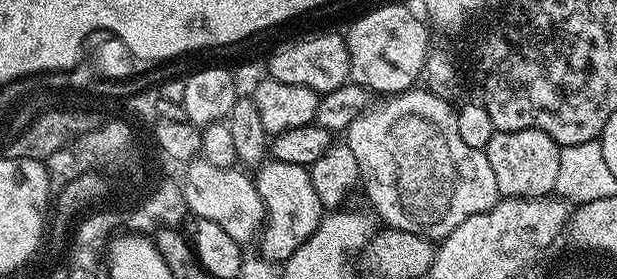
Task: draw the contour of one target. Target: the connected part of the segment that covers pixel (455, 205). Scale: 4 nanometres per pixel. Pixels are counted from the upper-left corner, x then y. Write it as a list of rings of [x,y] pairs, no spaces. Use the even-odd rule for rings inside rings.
[[[426,87],[407,89],[404,93],[396,93],[379,100],[382,102],[378,106],[375,104],[373,107],[363,110],[362,113],[356,115],[356,119],[353,119],[351,125],[344,132],[344,143],[348,147],[352,147],[352,155],[356,155],[361,188],[363,190],[366,188],[366,197],[372,205],[370,207],[381,220],[382,217],[386,220],[385,224],[389,228],[399,229],[400,231],[412,231],[412,235],[420,235],[421,237],[441,239],[447,237],[452,231],[456,231],[456,227],[460,227],[460,223],[464,223],[464,219],[468,219],[472,215],[488,212],[500,200],[500,194],[496,187],[496,174],[492,172],[492,163],[488,163],[483,150],[476,147],[468,147],[468,143],[464,143],[464,139],[460,136],[460,130],[456,127],[458,114],[455,106],[450,106],[446,100],[445,96],[439,95]]]

